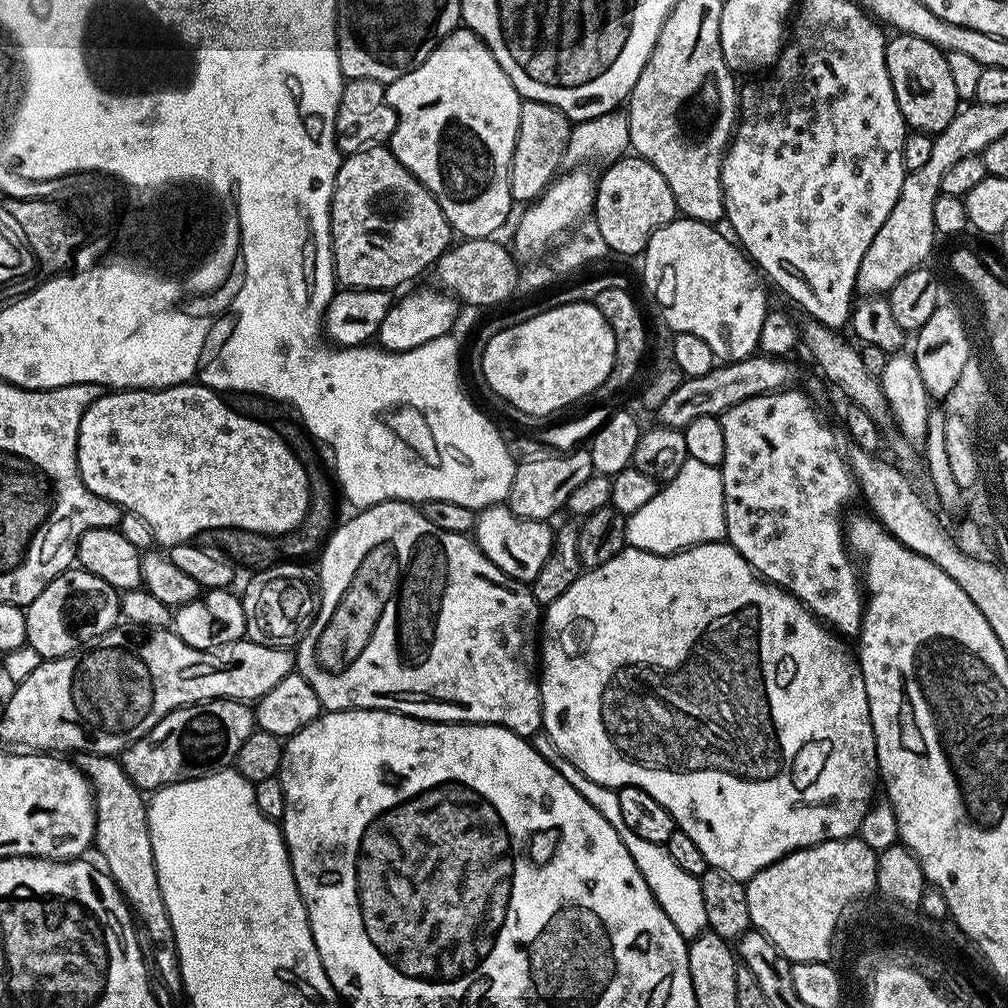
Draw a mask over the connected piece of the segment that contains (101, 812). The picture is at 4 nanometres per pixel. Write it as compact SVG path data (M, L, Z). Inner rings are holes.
M79 753L74 762L87 777L92 787L93 800L96 804L95 838L93 840L95 851L98 850L99 854L104 858L105 869L123 894L129 904L129 909L141 924L143 933L145 930L152 942L153 952L150 952L150 958L151 961L152 958L154 960L152 964L158 970L161 985L172 995L181 995L183 993L183 984L181 982L180 960L177 958L176 942L173 936L173 926L170 924L169 912L166 910L165 899L162 898L161 887L158 886L156 859L154 858L153 842L149 834L148 808L145 795L126 775L123 765L113 756Z

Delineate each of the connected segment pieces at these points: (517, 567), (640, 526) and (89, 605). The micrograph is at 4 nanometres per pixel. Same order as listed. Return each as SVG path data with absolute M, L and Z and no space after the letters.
M498 503L476 512L474 539L484 557L494 562L498 570L505 572L512 580L530 582L538 578L538 570L542 570L546 558L552 553L554 528L543 520L524 520L514 515L511 508Z
M688 459L679 474L673 480L667 481L657 491L656 496L650 498L650 502L646 502L646 506L642 506L642 510L627 517L627 543L631 547L641 548L659 556L669 556L672 552L690 548L694 544L714 544L723 541L726 536L726 518L724 517L726 493L724 493L724 487L726 487L726 481L719 467L706 466L706 462Z
M79 566L68 568L55 576L34 602L27 604L24 613L27 647L32 647L44 660L81 651L89 642L99 640L117 627L121 619L120 597L121 593L110 582Z

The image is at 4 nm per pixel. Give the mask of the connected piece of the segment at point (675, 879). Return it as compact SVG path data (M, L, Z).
M537 735L534 743L536 749L546 758L546 762L550 762L550 766L554 766L554 770L558 770L558 774L562 774L562 778L566 778L566 782L570 782L570 786L574 786L574 790L578 790L578 794L582 794L582 798L586 798L586 802L590 802L590 806L594 806L594 810L598 810L598 814L602 814L602 818L610 822L610 826L614 826L618 838L622 838L626 850L630 850L630 858L634 858L634 866L638 866L642 878L646 878L646 886L650 886L658 906L662 906L666 918L674 922L674 930L678 930L678 934L682 934L688 942L706 931L708 923L706 922L706 906L702 903L700 877L691 876L686 874L686 870L681 870L674 863L674 858L670 858L665 845L646 842L646 838L638 838L638 834L634 834L634 830L630 830L630 826L622 822L622 809L618 807L617 789L607 788L586 778L586 774L582 774L582 770L578 770L578 766L574 766L570 758L563 756L558 746L554 746L554 742L549 740L547 735Z

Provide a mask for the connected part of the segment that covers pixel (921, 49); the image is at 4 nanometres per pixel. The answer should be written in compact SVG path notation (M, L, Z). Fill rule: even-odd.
M893 35L886 43L886 66L904 115L904 123L917 132L935 134L946 130L955 118L962 101L954 86L954 74L945 52L938 46L917 36Z

